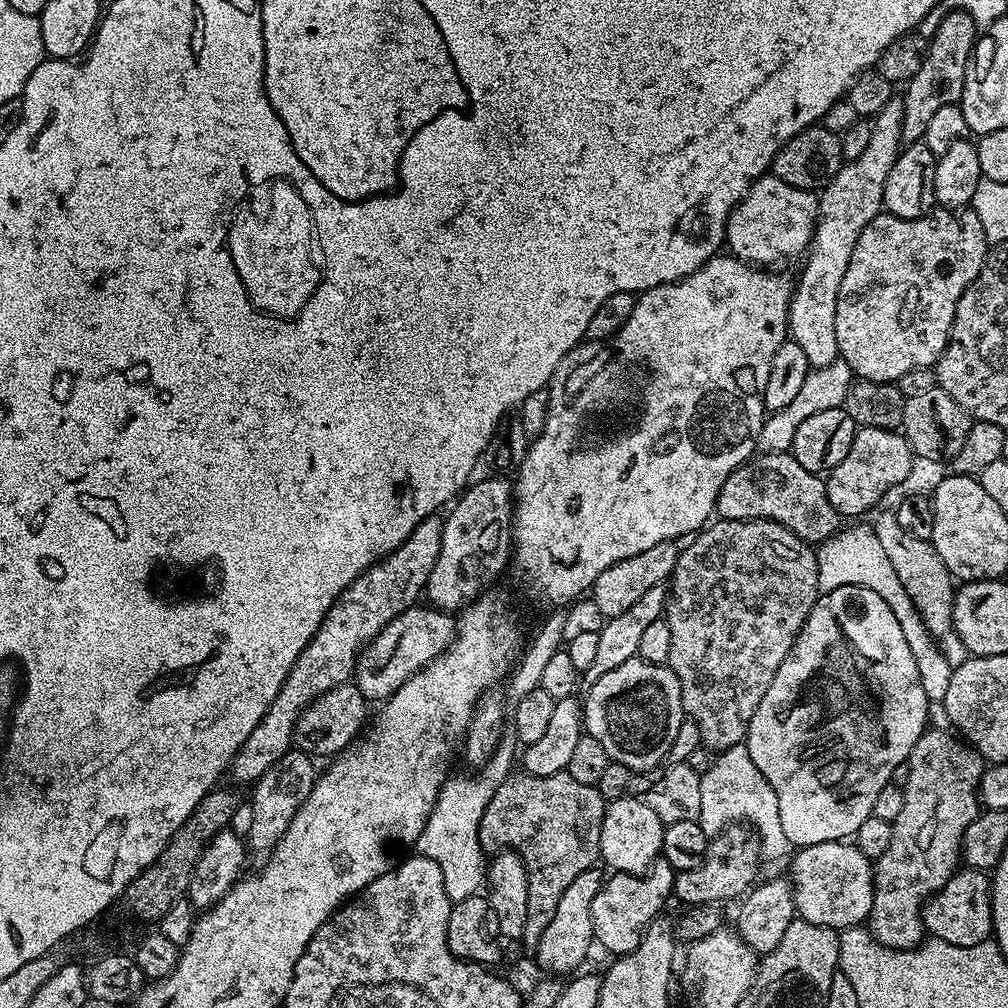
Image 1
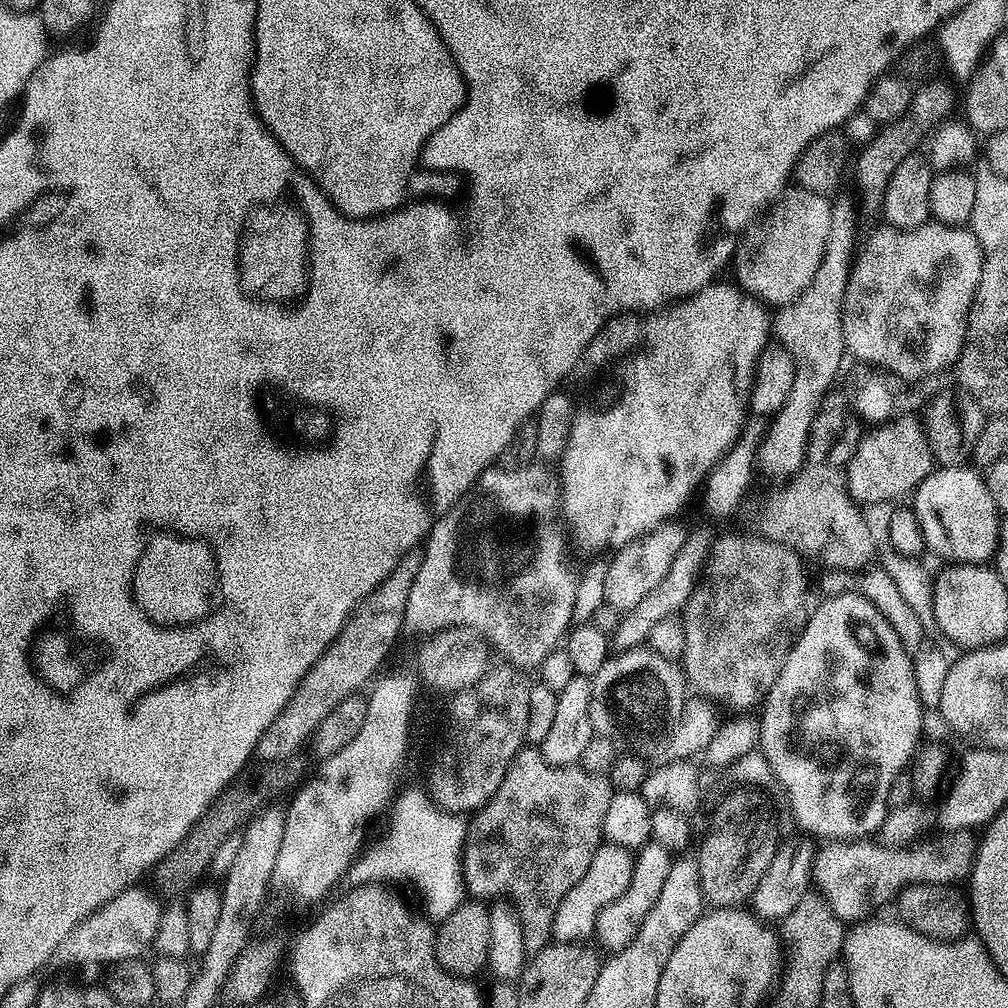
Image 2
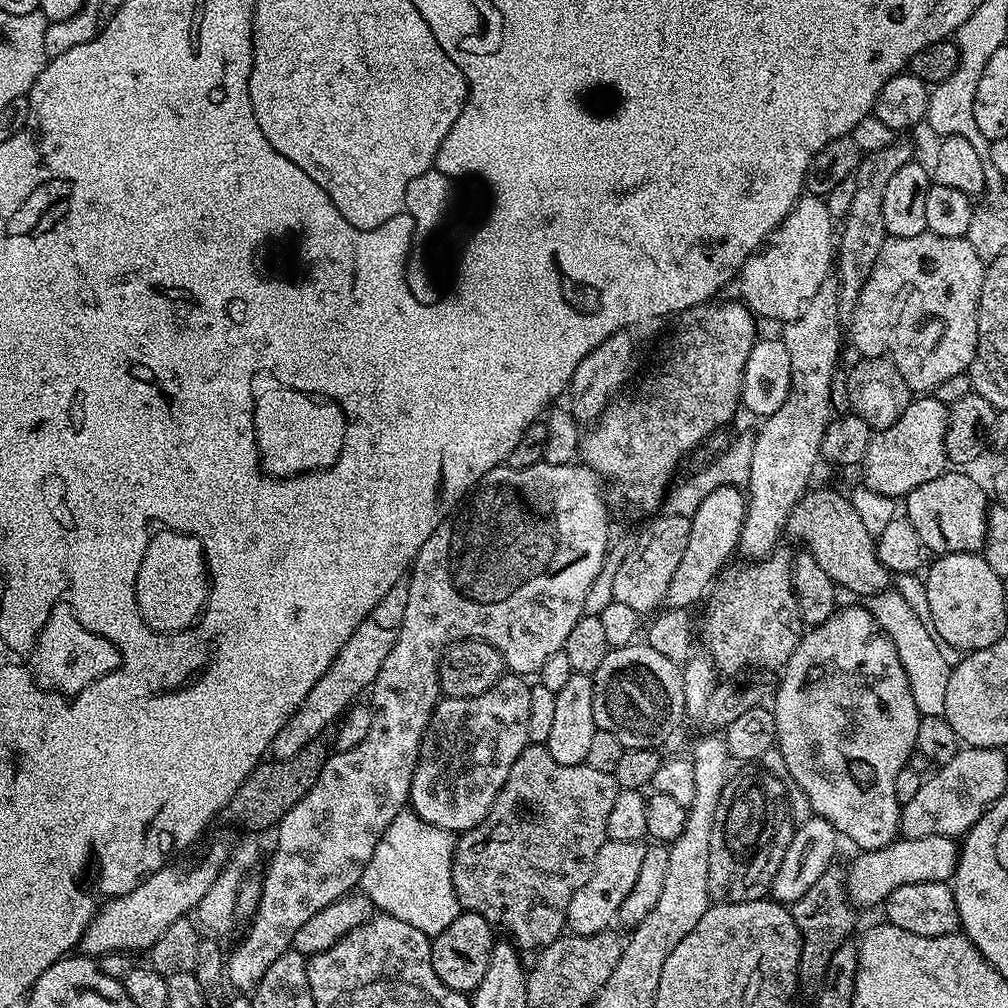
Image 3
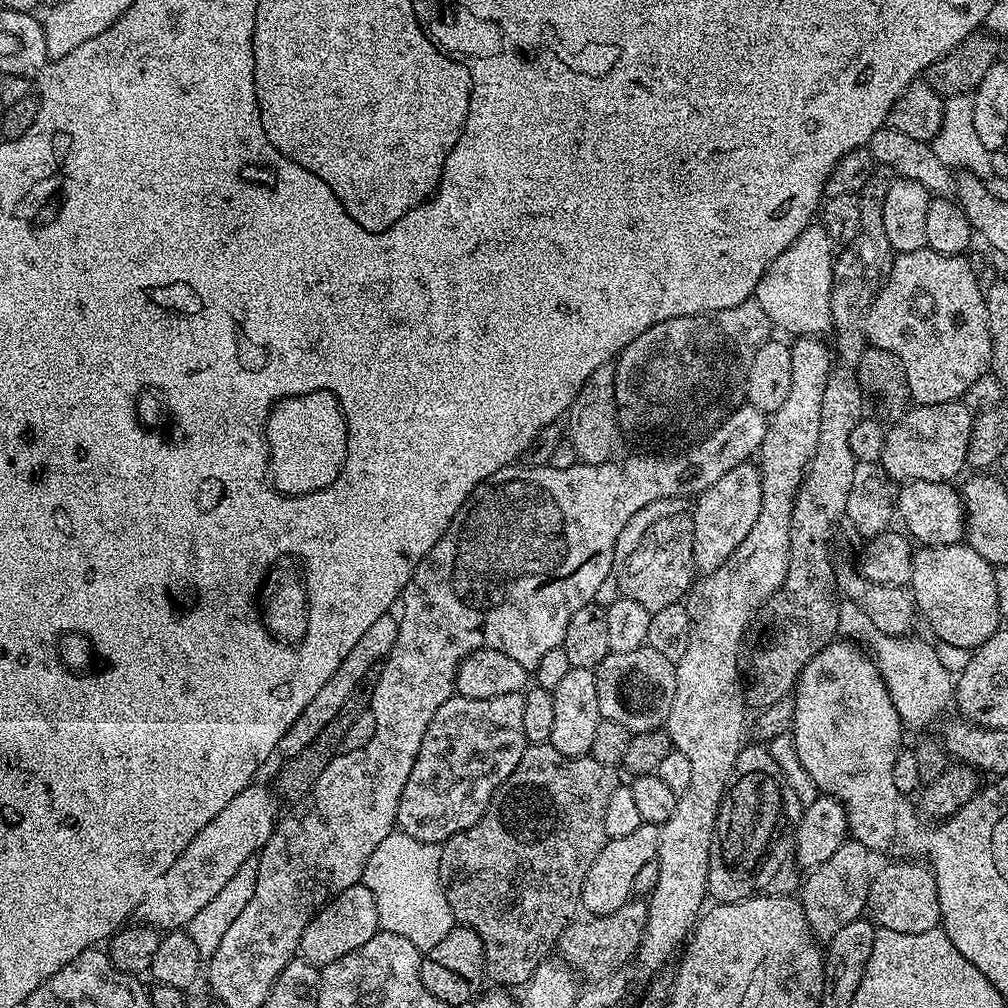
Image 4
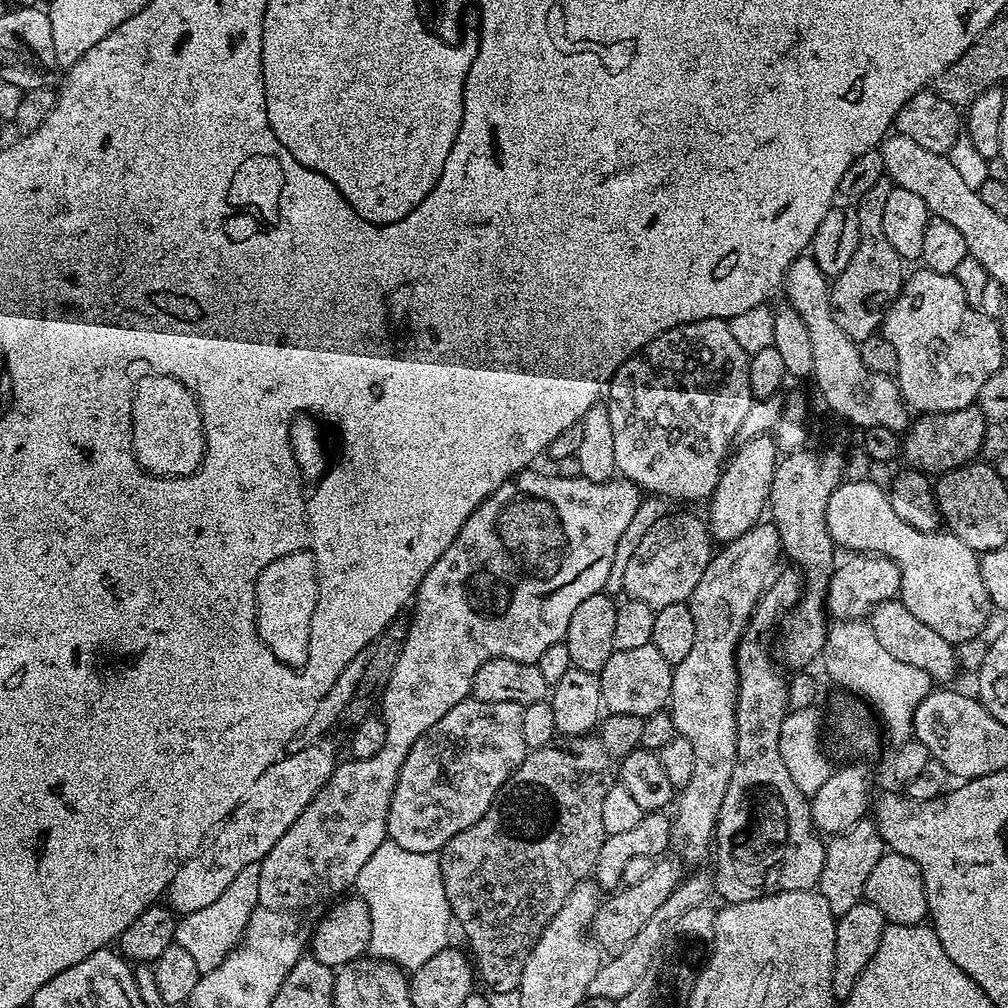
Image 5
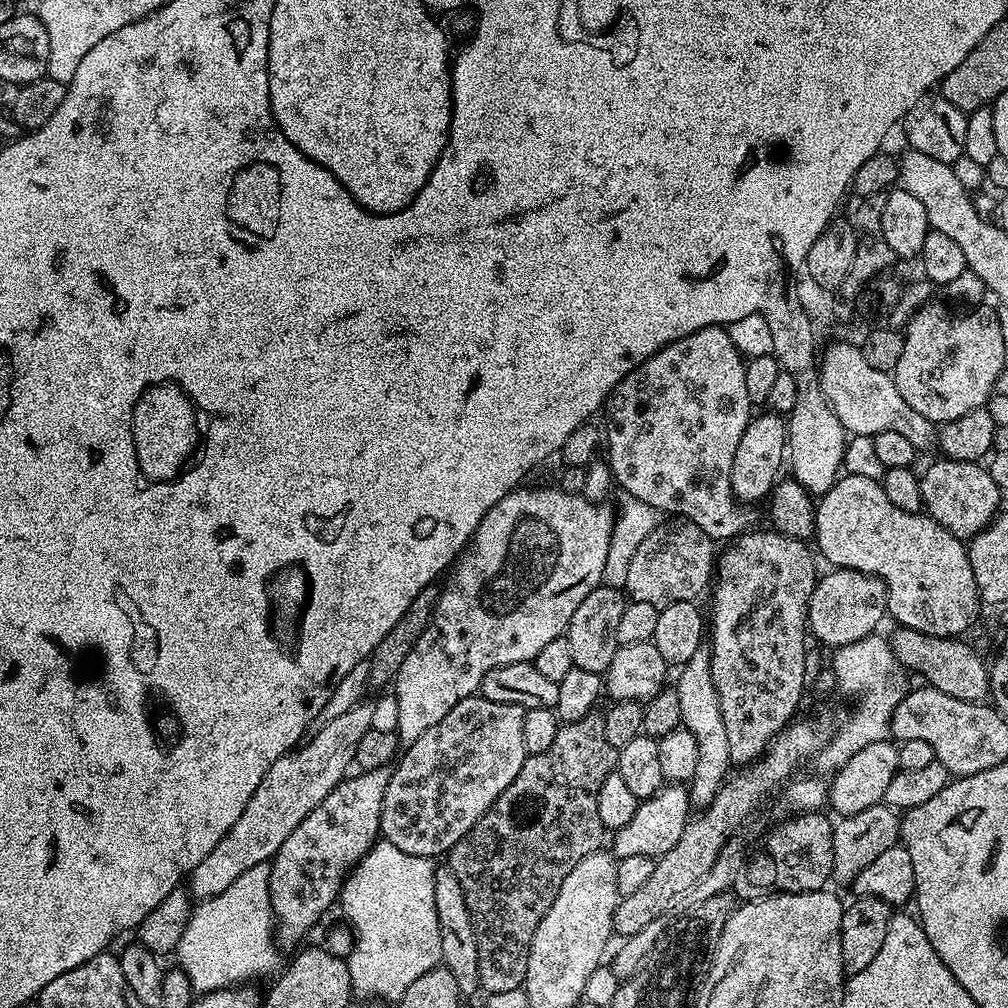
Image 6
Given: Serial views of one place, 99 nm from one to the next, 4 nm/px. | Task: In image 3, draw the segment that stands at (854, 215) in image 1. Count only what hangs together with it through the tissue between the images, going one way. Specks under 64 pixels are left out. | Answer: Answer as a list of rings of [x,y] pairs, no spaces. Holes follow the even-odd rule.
[[[829,278],[822,282],[818,294],[810,300],[806,310],[796,320],[789,320],[783,325],[782,339],[786,351],[790,353],[790,394],[786,402],[772,416],[763,421],[760,432],[755,433],[756,441],[752,447],[750,458],[750,478],[746,485],[746,511],[744,525],[740,535],[739,555],[744,558],[763,558],[773,555],[780,535],[785,535],[788,519],[797,502],[804,497],[813,483],[812,475],[816,472],[816,463],[821,463],[820,447],[822,434],[826,434],[826,426],[834,419],[832,407],[832,381],[837,379],[836,363],[840,360],[840,282]]]

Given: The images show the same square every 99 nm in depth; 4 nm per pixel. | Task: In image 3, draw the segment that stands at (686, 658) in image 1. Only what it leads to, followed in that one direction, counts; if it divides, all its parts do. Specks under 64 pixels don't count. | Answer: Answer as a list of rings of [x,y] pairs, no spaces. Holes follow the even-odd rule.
[[[773,554],[751,562],[732,562],[716,578],[710,589],[704,608],[704,621],[699,621],[698,636],[704,639],[703,651],[707,653],[717,673],[736,676],[747,668],[783,669],[790,654],[800,645],[800,637],[806,631],[804,619],[800,616],[800,607],[796,601],[796,591],[792,581],[792,560],[789,557]]]

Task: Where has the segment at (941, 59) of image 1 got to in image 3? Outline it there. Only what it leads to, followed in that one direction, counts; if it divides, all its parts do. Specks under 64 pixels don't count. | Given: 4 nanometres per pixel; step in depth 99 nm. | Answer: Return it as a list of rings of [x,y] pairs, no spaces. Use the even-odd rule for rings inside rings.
[[[897,139],[886,150],[867,153],[856,167],[855,178],[857,190],[850,210],[842,220],[844,229],[838,232],[838,247],[834,252],[834,274],[840,282],[840,315],[851,317],[854,306],[858,302],[858,294],[862,294],[862,286],[866,286],[866,278],[870,278],[870,270],[874,270],[874,262],[878,262],[878,254],[886,239],[884,219],[882,218],[882,197],[886,194],[886,186],[890,177],[902,166],[913,163],[912,148],[906,141]]]

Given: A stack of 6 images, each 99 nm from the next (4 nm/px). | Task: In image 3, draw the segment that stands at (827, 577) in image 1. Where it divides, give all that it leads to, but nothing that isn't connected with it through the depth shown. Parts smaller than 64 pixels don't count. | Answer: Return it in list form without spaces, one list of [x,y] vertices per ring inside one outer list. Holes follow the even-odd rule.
[[[885,590],[867,597],[868,612],[878,622],[878,626],[894,642],[894,650],[898,650],[898,658],[906,670],[906,678],[910,682],[910,694],[914,694],[914,706],[921,716],[943,716],[946,710],[946,685],[950,683],[953,665],[946,662],[946,657],[938,651],[938,639],[931,627],[914,609],[906,603],[906,598],[895,590]]]

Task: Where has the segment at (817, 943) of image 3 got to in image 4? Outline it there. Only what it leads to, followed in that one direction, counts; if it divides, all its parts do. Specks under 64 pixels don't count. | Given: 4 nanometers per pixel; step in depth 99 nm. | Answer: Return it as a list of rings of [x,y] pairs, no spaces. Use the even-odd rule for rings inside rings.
[[[849,838],[842,846],[838,846],[838,850],[834,850],[834,854],[830,854],[830,858],[826,858],[826,862],[822,862],[805,875],[808,877],[804,880],[804,889],[798,892],[798,899],[804,907],[806,922],[817,941],[827,942],[830,938],[834,938],[834,934],[838,934],[838,930],[842,930],[842,926],[848,926],[850,922],[861,919],[865,915],[868,907],[868,881],[870,879],[868,856],[870,856],[870,849]]]

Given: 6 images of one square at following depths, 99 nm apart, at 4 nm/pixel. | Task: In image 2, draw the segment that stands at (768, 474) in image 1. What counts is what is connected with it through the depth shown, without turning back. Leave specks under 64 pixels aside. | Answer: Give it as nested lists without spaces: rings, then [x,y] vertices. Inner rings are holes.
[[[805,466],[795,473],[777,492],[772,492],[761,504],[756,504],[752,512],[756,515],[755,531],[765,540],[773,540],[793,548],[805,561],[813,560],[824,568],[842,568],[845,572],[860,570],[869,563],[868,560],[877,551],[874,538],[870,538],[870,526],[866,526],[866,518],[861,505],[849,495],[845,481],[838,477],[837,469],[819,466]]]

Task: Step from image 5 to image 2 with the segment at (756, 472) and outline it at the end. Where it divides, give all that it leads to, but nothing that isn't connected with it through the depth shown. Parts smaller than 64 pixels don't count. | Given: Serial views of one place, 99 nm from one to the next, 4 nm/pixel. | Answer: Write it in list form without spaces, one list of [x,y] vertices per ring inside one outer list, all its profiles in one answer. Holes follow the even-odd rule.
[[[696,534],[688,535],[686,546],[682,546],[682,550],[678,550],[678,558],[674,558],[670,570],[664,575],[662,582],[658,582],[658,586],[654,586],[654,590],[650,590],[650,594],[646,594],[646,598],[642,598],[642,602],[638,602],[638,606],[634,606],[630,611],[621,615],[616,631],[610,636],[611,647],[616,652],[629,652],[631,648],[647,645],[650,630],[654,630],[656,623],[662,622],[662,618],[677,615],[683,609],[690,594],[696,589],[696,581],[700,573],[704,571],[704,561],[709,551],[710,544],[707,539],[704,541]]]

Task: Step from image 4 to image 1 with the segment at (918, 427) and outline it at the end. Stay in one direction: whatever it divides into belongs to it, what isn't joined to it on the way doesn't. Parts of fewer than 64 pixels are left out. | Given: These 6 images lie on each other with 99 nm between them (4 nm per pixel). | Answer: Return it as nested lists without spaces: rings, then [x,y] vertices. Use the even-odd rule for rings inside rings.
[[[857,427],[854,442],[850,442],[850,450],[846,450],[846,458],[842,458],[842,462],[838,462],[838,466],[834,466],[826,473],[824,480],[826,498],[830,498],[830,506],[834,506],[834,510],[840,513],[841,517],[863,517],[860,516],[863,512],[870,511],[891,488],[898,487],[911,474],[912,460],[914,461],[913,450],[908,445],[907,438],[899,431],[891,428]]]

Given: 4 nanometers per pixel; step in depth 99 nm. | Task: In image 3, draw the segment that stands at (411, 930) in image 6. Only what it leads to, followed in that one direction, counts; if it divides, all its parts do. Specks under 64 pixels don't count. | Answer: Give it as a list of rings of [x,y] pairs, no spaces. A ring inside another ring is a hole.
[[[399,812],[394,822],[390,822],[386,834],[382,834],[378,846],[374,846],[374,854],[360,879],[359,891],[368,896],[372,900],[373,909],[379,910],[383,915],[402,918],[402,922],[418,926],[418,930],[422,930],[430,938],[437,936],[462,911],[454,894],[452,881],[452,855],[456,849],[456,841],[457,837],[453,833],[422,822],[422,818],[418,818],[415,812]]]

